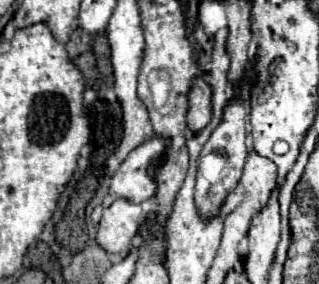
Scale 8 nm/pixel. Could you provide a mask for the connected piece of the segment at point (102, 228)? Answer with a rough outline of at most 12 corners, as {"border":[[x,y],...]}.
{"border":[[116,199],[98,223],[98,245],[125,258],[146,213]]}

